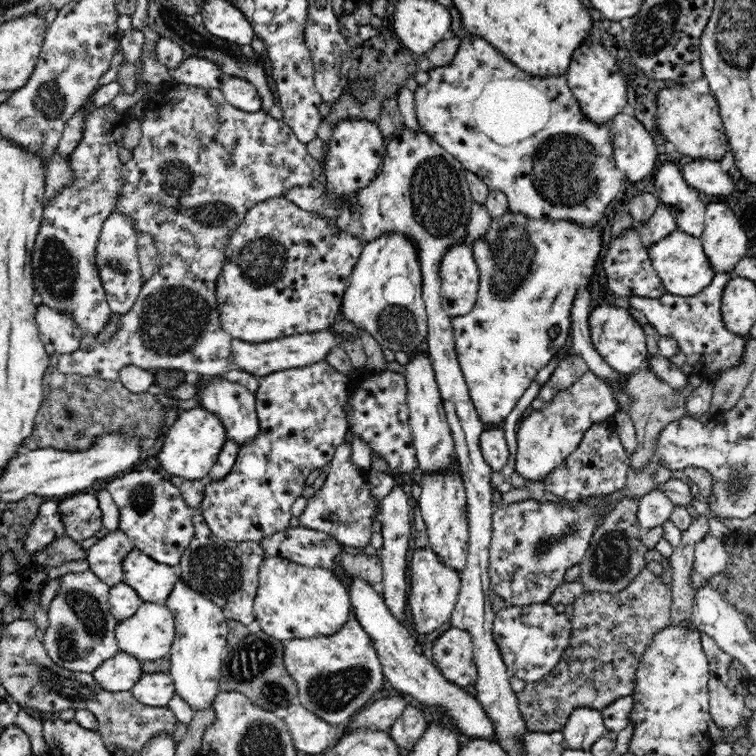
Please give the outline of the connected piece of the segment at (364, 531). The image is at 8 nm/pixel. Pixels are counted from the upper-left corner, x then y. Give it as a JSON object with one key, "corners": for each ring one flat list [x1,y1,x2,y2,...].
{"corners":[[342,442,336,448,333,459,329,462,330,469,324,484,307,500,308,503,298,520,300,526,328,533,345,545,346,549,360,551,370,544,374,519,380,505,371,497,364,469,350,461,351,454,352,447,349,442]]}

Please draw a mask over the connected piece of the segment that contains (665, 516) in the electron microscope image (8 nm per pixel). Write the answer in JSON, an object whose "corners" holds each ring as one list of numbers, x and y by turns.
{"corners":[[656,488,639,498,637,523,645,532,655,526,662,526,669,520,674,504,669,498]]}

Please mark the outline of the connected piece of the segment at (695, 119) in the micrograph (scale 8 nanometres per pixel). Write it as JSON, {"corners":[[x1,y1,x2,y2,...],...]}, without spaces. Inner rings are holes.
{"corners":[[673,84,663,89,657,98,656,119,669,148,682,155,691,156,692,159,720,161,728,152,729,140,719,113,716,97,710,93,696,94,685,87,676,90]]}

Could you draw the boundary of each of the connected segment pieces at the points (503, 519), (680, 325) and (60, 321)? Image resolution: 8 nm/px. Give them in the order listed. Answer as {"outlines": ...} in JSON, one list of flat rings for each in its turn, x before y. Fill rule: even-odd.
{"outlines":[[[603,496,588,497,579,501,567,501,567,505,564,506,551,501,540,503,534,499,526,499,514,502,507,508,502,506,496,508,492,514,492,538,489,546,488,577,491,592,502,597,508,605,512,606,548,603,552,592,564,583,564,575,567,571,582,562,592,534,599,526,598,520,605,518,604,515,600,515,602,511,598,511,598,508,614,510,615,506,612,502,606,505,602,499]],[[726,272,716,273,704,290,691,297,668,292,660,298,629,297,631,308,640,310,661,336,669,336,676,341,679,352,686,358,690,374,696,374,704,379,722,375,722,372,738,365,744,357,746,337,728,331,720,312,723,288,731,276,732,274]],[[42,303,37,306,35,321,40,340,49,356,72,354,80,349,80,340,84,332,77,327,69,314]]]}

